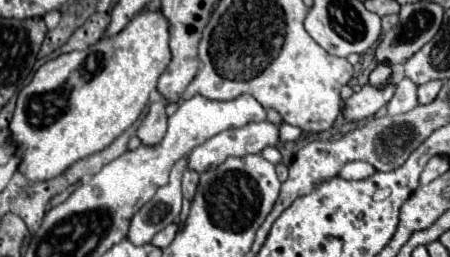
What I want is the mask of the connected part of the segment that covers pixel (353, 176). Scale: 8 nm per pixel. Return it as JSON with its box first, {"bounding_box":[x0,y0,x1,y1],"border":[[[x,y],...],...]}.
{"bounding_box":[340,162,376,180],"border":[[[348,162],[342,170],[340,170],[340,176],[344,180],[362,180],[362,178],[368,178],[376,172],[374,166],[370,166],[368,162]]]}

